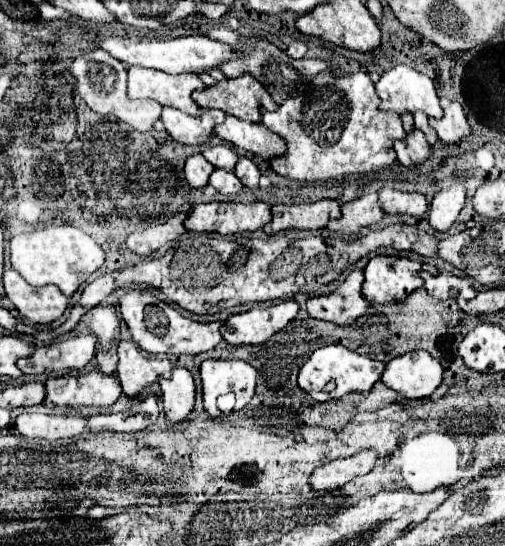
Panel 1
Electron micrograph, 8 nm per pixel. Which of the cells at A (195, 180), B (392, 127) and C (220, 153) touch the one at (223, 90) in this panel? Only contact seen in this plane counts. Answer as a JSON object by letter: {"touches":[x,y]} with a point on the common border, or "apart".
{"A":"apart","B":{"touches":[266,109]},"C":"apart"}

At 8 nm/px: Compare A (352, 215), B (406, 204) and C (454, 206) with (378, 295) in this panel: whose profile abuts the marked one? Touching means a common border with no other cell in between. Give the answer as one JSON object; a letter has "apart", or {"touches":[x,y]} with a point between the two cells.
{"A":"apart","B":"apart","C":"apart"}

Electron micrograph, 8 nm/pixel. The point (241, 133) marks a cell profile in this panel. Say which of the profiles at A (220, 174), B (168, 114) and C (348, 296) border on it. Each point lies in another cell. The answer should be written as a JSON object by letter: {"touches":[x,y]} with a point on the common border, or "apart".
{"A":"apart","B":{"touches":[218,123]},"C":"apart"}

